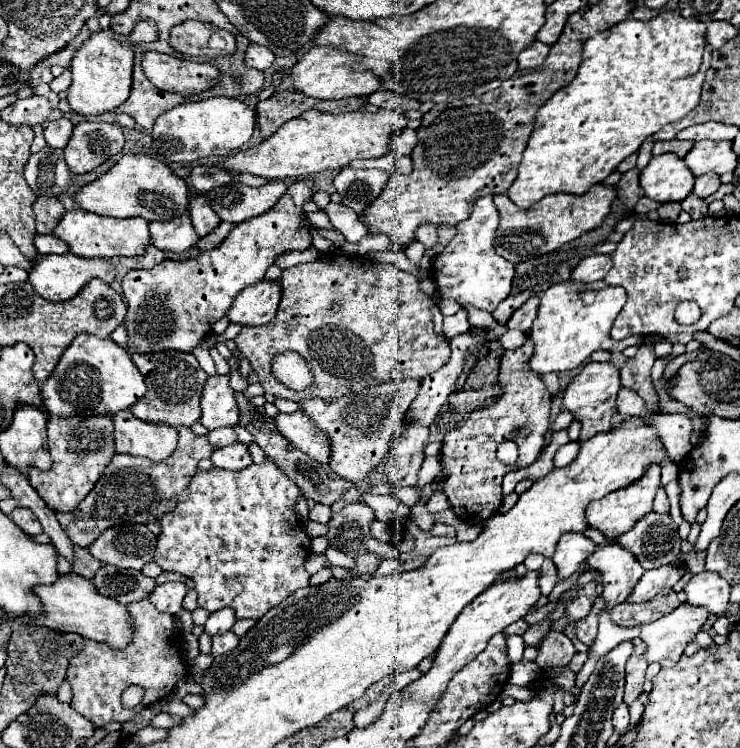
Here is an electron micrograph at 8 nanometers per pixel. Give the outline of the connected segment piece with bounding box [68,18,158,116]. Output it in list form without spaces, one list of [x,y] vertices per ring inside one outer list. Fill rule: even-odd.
[[[140,20],[134,30],[124,36],[116,34],[110,28],[94,32],[74,54],[72,58],[72,84],[68,88],[70,108],[78,114],[102,114],[120,106],[132,86],[132,62],[134,62],[134,46],[142,42],[152,42],[158,38],[158,31],[153,20]]]

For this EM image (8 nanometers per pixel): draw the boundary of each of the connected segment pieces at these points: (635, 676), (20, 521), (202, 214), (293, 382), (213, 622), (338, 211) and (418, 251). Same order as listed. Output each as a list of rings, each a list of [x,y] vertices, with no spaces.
[[[640,638],[634,640],[634,656],[626,662],[626,694],[624,694],[624,704],[630,706],[634,700],[638,700],[642,692],[642,682],[644,682],[644,672],[646,672],[646,660],[640,658],[640,652],[644,652],[644,644],[640,644]]]
[[[16,508],[12,512],[12,520],[30,536],[36,536],[36,534],[42,534],[42,526],[38,524],[36,516],[32,516],[32,512],[28,512],[28,508]]]
[[[198,194],[192,204],[190,204],[190,218],[192,218],[192,224],[198,232],[198,236],[206,236],[210,234],[218,224],[220,224],[220,218],[216,216],[216,212],[208,206],[208,202],[204,200],[202,194]]]
[[[284,352],[282,356],[276,356],[272,372],[282,384],[292,390],[304,390],[308,384],[312,384],[310,368],[306,360],[296,352]]]
[[[222,608],[220,612],[210,614],[208,622],[204,624],[204,632],[206,632],[208,636],[214,636],[214,634],[224,634],[224,632],[228,632],[228,630],[232,628],[232,624],[234,624],[234,622],[236,622],[234,612],[232,612],[230,608]]]
[[[328,204],[326,214],[336,230],[340,230],[348,242],[358,242],[364,234],[364,224],[356,212],[348,210],[344,204]]]
[[[414,240],[409,244],[409,250],[405,250],[405,254],[409,260],[419,265],[425,253],[425,247],[418,241]]]

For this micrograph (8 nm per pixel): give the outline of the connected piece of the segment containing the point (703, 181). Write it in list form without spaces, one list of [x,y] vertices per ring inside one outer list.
[[[704,174],[704,176],[696,178],[692,194],[696,194],[698,198],[706,198],[706,196],[714,194],[718,188],[720,188],[720,178],[712,176],[712,174]]]

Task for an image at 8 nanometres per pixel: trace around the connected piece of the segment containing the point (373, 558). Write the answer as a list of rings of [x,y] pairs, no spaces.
[[[358,554],[356,556],[356,566],[354,570],[358,570],[358,576],[364,576],[364,578],[370,578],[372,572],[376,570],[380,558],[376,554]]]

